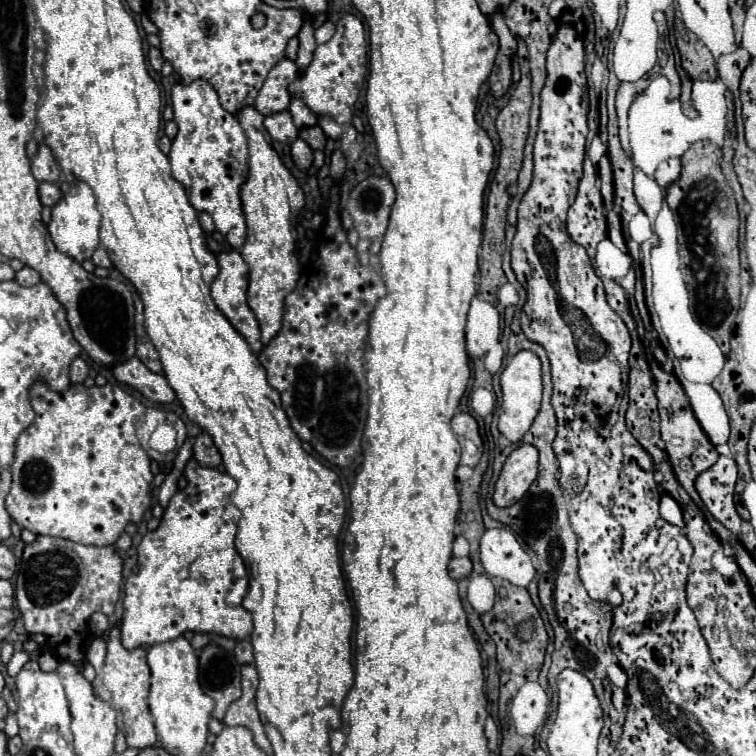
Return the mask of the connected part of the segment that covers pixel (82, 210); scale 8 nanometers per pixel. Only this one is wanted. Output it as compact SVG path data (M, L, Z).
M63 183L61 189L63 189L63 199L53 207L49 235L61 253L65 253L65 255L73 257L77 263L81 263L85 259L91 259L93 251L99 247L101 215L95 209L93 191L85 183L77 183L75 187L71 187L69 183Z

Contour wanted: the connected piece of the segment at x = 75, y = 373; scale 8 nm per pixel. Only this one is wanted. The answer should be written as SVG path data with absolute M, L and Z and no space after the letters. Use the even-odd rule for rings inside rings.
M77 357L73 363L71 363L71 383L83 383L87 377L87 363Z

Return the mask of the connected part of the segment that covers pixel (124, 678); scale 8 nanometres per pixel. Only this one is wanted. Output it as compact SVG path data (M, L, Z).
M119 623L111 627L109 637L107 637L107 657L105 657L105 667L103 667L103 683L111 691L113 699L111 705L117 711L117 729L125 735L127 745L135 749L145 749L153 747L157 741L155 725L149 715L149 705L147 705L147 693L149 693L149 665L147 665L147 647L137 647L133 651L125 649L121 645L121 633L119 633Z

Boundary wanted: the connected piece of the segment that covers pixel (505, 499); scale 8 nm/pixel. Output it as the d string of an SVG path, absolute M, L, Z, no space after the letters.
M521 445L507 457L495 483L493 501L497 507L509 507L525 495L537 477L537 459L539 453L533 445Z

